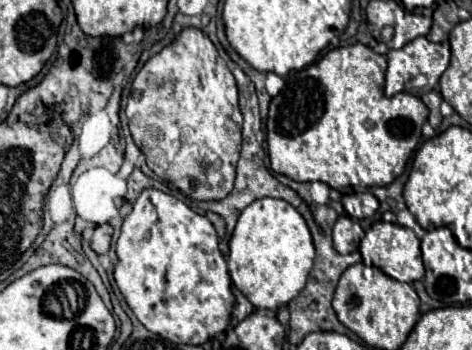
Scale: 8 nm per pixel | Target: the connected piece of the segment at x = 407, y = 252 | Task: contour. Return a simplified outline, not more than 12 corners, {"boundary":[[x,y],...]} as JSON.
{"boundary":[[376,221],[360,241],[363,263],[404,283],[424,279],[420,239]]}

